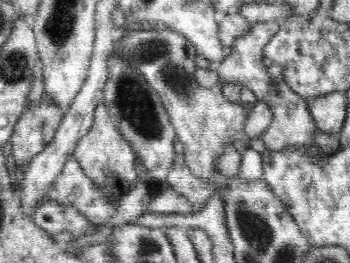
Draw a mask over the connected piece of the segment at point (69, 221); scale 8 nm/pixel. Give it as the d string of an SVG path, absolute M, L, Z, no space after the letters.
M46 200L39 204L33 212L32 219L50 236L67 230L79 237L86 231L89 233L93 231L93 224L85 219L75 207L71 205L64 207L53 200Z

